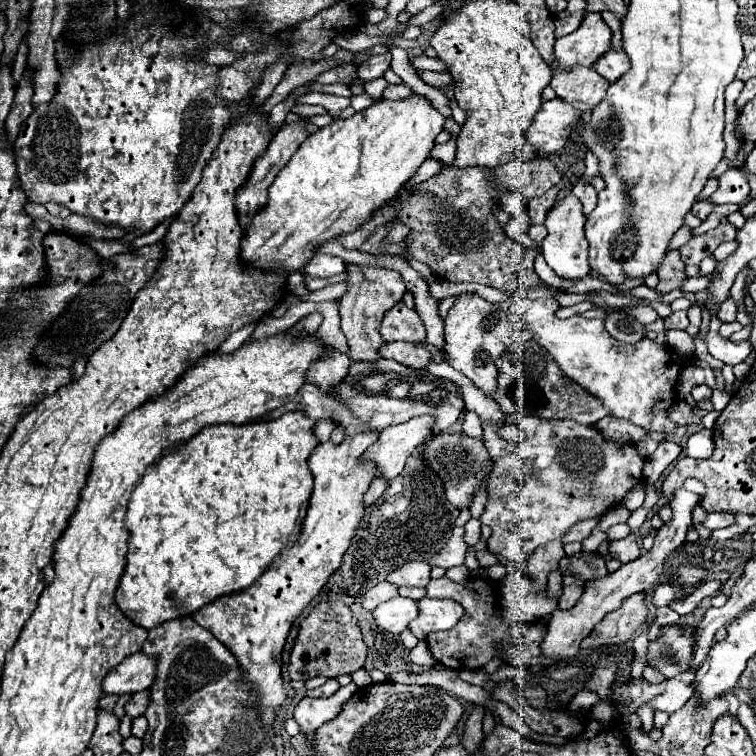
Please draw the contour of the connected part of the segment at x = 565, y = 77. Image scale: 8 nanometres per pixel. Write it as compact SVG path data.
M575 67L575 71L563 71L563 75L553 75L553 79L551 79L551 83L549 83L551 87L553 87L553 91L557 93L557 97L559 99L563 99L563 101L567 101L567 103L571 103L575 109L579 109L579 111L591 111L601 99L603 99L603 95L605 95L605 91L607 91L607 87L611 85L611 83L607 83L607 79L603 79L595 69L587 69L587 67Z

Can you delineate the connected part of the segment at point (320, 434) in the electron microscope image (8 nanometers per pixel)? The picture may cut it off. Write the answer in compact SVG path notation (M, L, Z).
M321 419L315 425L314 433L319 443L325 443L329 441L330 435L336 428L336 423L329 419Z

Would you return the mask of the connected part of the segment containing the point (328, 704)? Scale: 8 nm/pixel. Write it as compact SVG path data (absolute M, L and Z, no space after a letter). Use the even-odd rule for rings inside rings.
M354 682L346 686L341 686L335 695L327 697L327 699L313 699L313 697L305 697L301 699L301 703L295 707L295 721L299 723L301 731L305 735L313 735L313 731L317 727L321 727L323 723L327 723L329 719L333 719L335 715L339 715L343 703L350 699L359 688Z

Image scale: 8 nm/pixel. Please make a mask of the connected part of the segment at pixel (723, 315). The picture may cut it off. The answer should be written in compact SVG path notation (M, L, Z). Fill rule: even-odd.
M727 299L725 303L721 303L721 309L719 309L717 317L719 317L723 323L733 323L733 321L737 321L737 305L733 303L733 299Z

